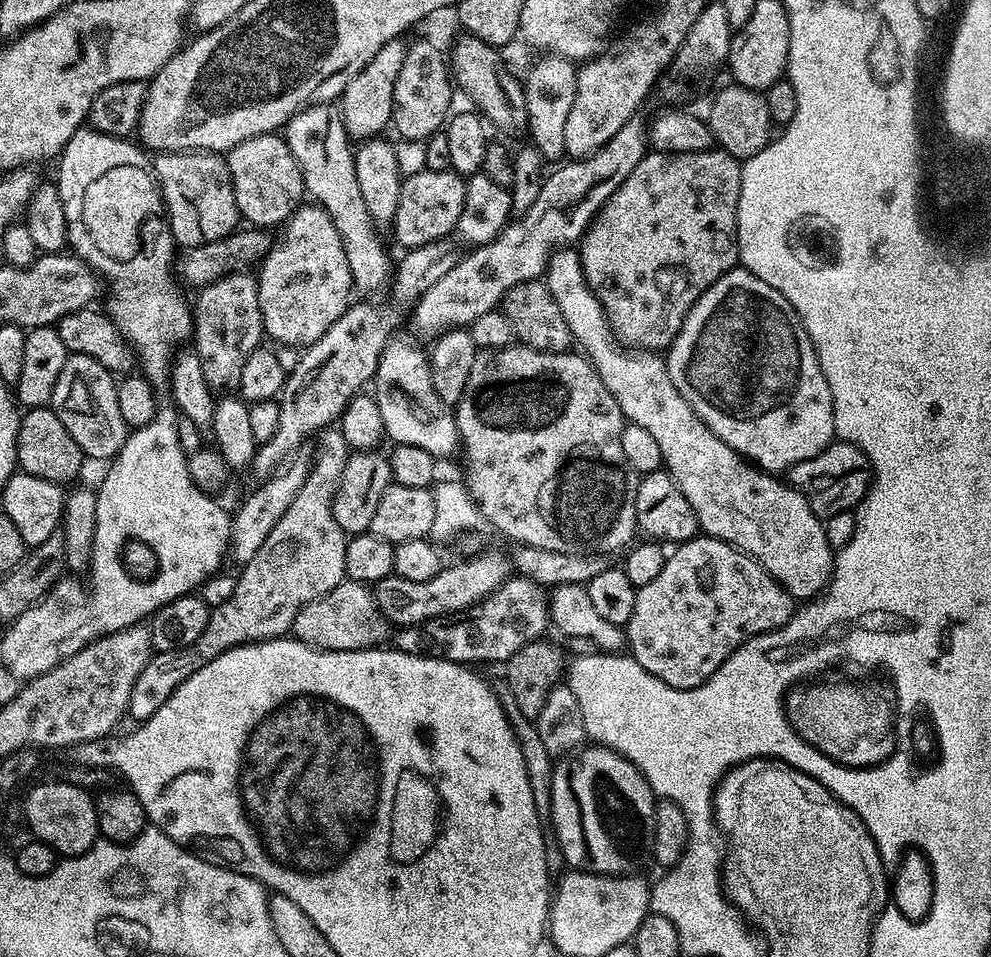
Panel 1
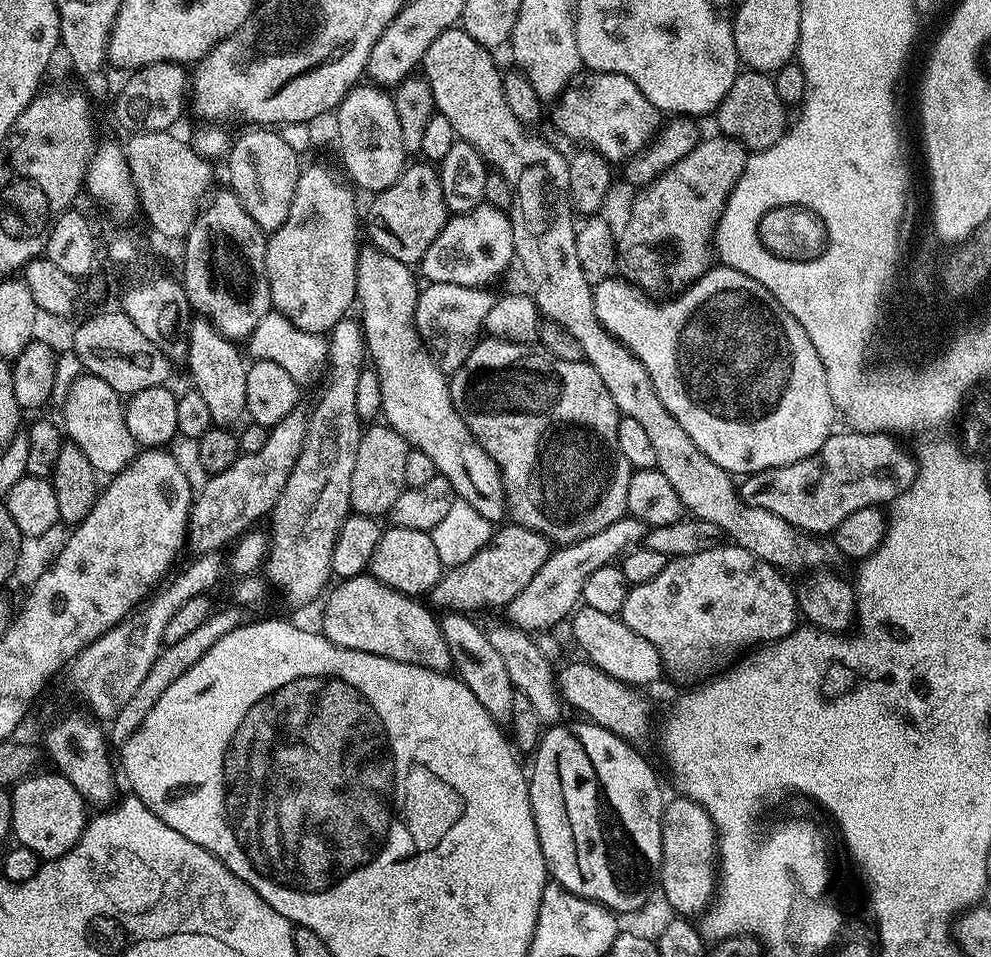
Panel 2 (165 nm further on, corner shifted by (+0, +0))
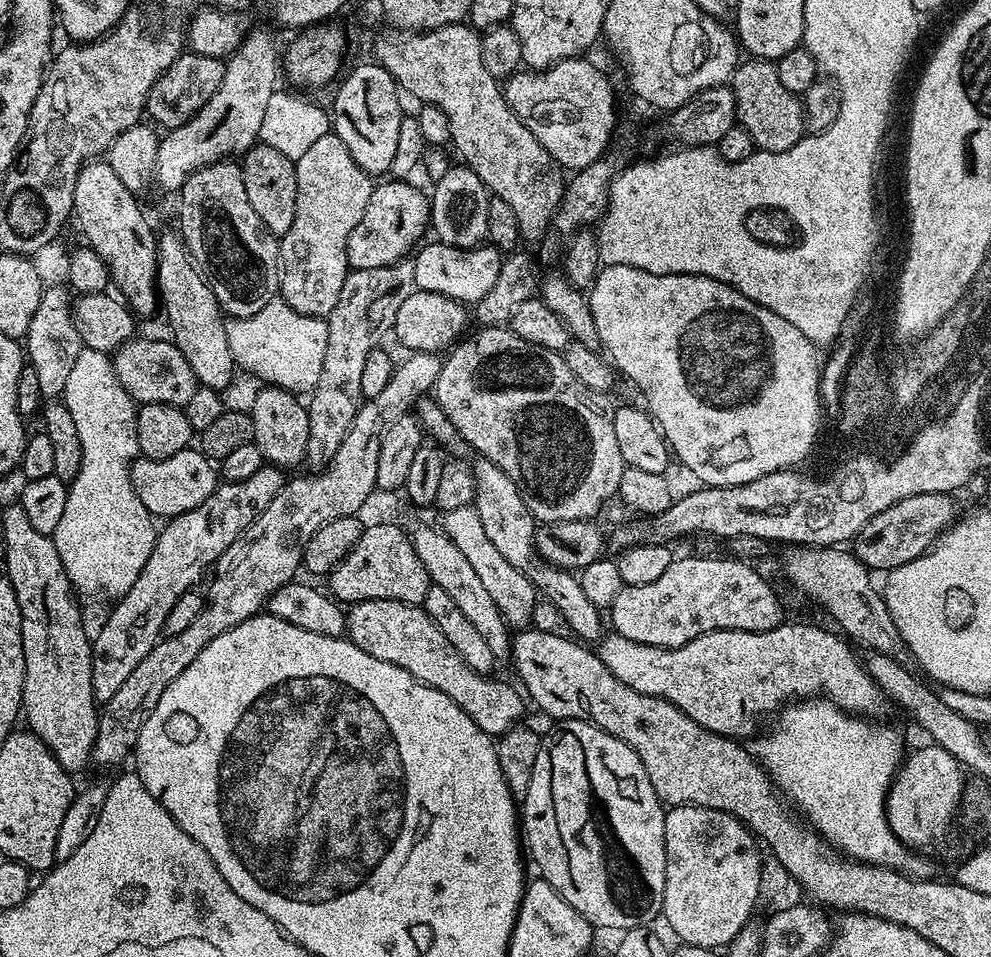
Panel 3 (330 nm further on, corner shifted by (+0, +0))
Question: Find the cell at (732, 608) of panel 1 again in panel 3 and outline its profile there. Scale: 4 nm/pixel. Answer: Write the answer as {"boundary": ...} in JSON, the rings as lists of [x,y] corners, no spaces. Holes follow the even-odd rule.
{"boundary":[[[684,556],[673,559],[672,564],[654,582],[647,586],[624,588],[614,598],[610,609],[611,631],[630,638],[630,642],[642,642],[646,646],[677,648],[686,646],[694,638],[714,630],[742,630],[743,632],[765,632],[776,628],[785,619],[780,609],[780,600],[764,576],[759,576],[751,563],[743,559],[710,560],[706,556]]]}

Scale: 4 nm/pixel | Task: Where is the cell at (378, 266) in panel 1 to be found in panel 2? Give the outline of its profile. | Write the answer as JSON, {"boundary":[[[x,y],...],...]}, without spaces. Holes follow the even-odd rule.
{"boundary":[[[361,247],[356,260],[356,299],[362,312],[366,352],[382,382],[383,419],[411,447],[422,450],[434,461],[437,473],[450,482],[459,499],[470,502],[482,518],[503,521],[508,499],[498,466],[470,434],[458,410],[454,410],[449,377],[434,366],[416,329],[416,303],[420,297],[416,280],[417,273],[409,265],[377,248]]]}

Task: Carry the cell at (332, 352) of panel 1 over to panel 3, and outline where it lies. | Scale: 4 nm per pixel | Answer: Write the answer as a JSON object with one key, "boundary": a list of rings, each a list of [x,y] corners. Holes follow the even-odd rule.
{"boundary":[[[275,466],[259,468],[245,480],[217,483],[210,498],[206,498],[202,506],[171,517],[165,523],[168,525],[159,529],[156,545],[150,558],[146,558],[146,566],[142,566],[142,574],[138,574],[138,579],[135,580],[134,586],[130,586],[126,595],[111,605],[112,613],[105,618],[100,633],[97,636],[95,633],[92,640],[92,685],[97,705],[102,706],[107,700],[114,698],[115,692],[125,684],[126,678],[130,678],[130,673],[138,666],[138,662],[142,662],[142,658],[146,658],[146,654],[150,654],[150,650],[154,650],[154,646],[162,639],[166,614],[170,614],[174,602],[178,602],[182,594],[193,591],[200,580],[200,575],[207,568],[209,571],[210,566],[215,565],[221,554],[228,549],[230,542],[238,539],[260,517],[262,510],[266,510],[266,506],[274,502],[278,490],[282,490],[284,483],[285,473]]]}

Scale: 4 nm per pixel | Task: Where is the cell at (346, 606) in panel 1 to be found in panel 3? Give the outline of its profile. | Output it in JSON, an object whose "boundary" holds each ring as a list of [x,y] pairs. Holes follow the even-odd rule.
{"boundary":[[[367,600],[351,605],[347,609],[347,639],[351,640],[358,650],[366,650],[370,658],[382,658],[394,666],[402,666],[416,680],[421,680],[434,690],[442,690],[446,698],[458,702],[480,729],[493,738],[517,727],[521,723],[520,715],[524,712],[526,700],[519,691],[515,692],[508,684],[492,680],[491,675],[470,670],[466,662],[450,646],[446,634],[434,626],[423,607],[414,604],[403,604],[397,600]]]}

